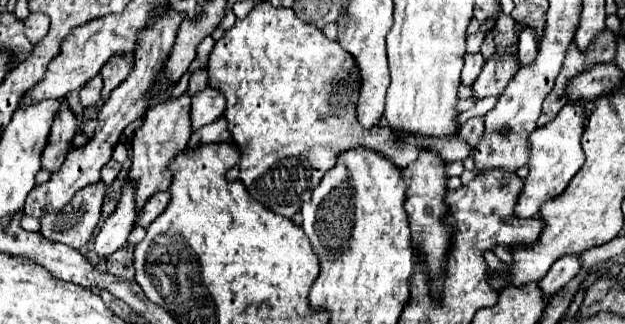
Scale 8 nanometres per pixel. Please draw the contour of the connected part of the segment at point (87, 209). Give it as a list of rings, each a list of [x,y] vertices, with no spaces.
[[[102,181],[86,185],[60,211],[54,211],[40,219],[40,235],[48,241],[58,241],[58,243],[70,239],[74,243],[66,243],[66,245],[74,249],[84,247],[86,243],[80,241],[88,241],[94,229],[98,227],[104,193],[106,193],[106,183]]]

